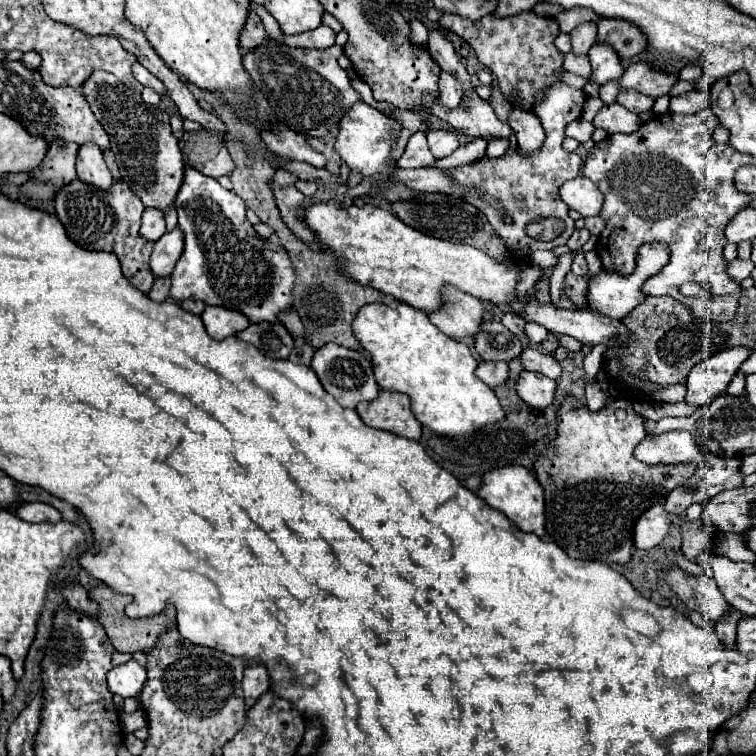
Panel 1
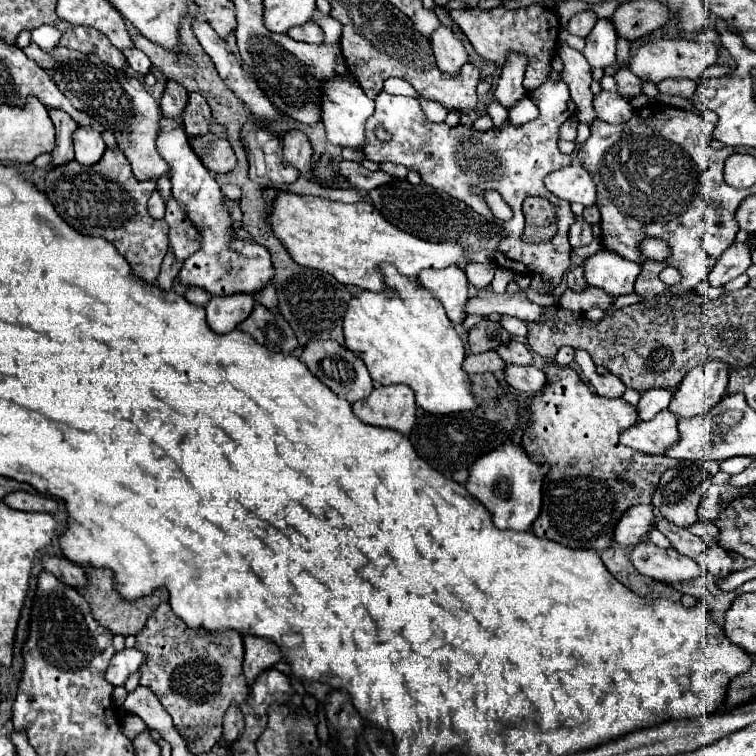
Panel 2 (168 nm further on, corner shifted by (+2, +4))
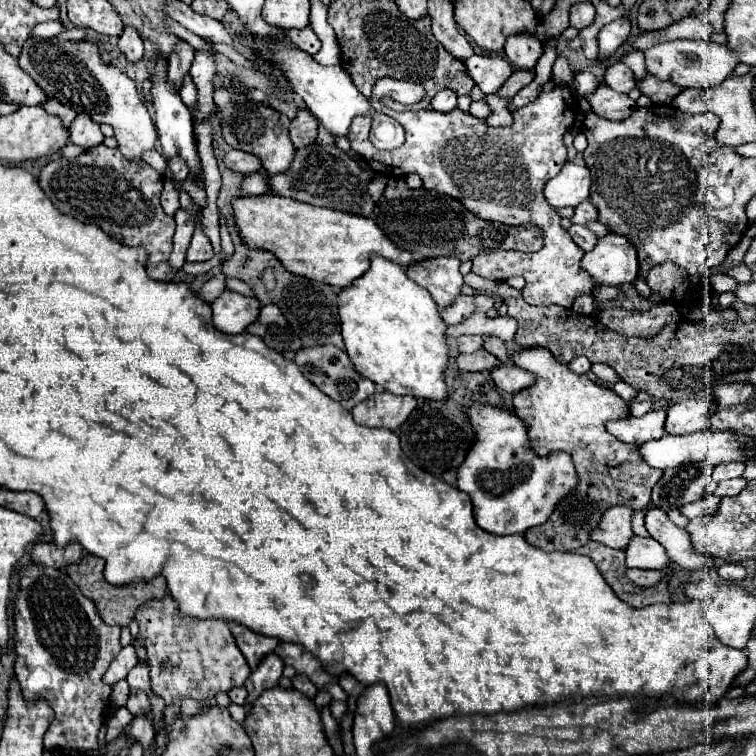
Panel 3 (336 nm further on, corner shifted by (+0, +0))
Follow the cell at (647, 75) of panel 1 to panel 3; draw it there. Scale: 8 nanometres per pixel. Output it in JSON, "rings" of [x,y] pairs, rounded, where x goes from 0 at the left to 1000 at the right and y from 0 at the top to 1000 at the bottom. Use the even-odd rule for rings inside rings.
{"rings":[[[886,53],[886,56],[870,56],[852,66],[854,74],[854,93],[857,98],[886,106],[894,114],[902,116],[942,116],[947,111],[955,111],[976,85],[974,74],[963,69],[960,61],[944,58],[944,56],[921,56],[921,53]]]}

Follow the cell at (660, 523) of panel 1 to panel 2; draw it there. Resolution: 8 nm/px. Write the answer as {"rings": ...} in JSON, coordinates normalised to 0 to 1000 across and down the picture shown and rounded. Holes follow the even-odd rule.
{"rings":[[[862,667],[857,669],[839,669],[831,672],[823,680],[823,688],[817,688],[817,698],[812,698],[812,714],[823,722],[841,722],[844,714],[857,706],[857,701],[865,693],[865,677]]]}

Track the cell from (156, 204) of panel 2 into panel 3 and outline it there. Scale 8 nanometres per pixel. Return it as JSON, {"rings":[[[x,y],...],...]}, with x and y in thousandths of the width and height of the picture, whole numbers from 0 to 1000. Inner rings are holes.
{"rings":[[[220,238],[217,241],[217,251],[214,251],[214,259],[212,259],[212,270],[214,270],[214,275],[217,275],[217,280],[222,286],[230,286],[233,278],[238,275],[238,270],[235,270],[235,254],[233,254],[228,238]]]}

